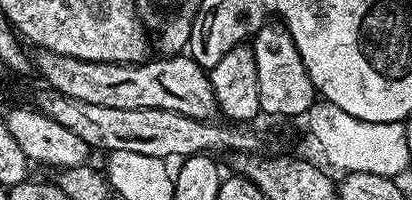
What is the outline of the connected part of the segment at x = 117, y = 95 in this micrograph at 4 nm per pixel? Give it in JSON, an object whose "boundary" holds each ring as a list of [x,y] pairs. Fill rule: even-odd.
{"boundary":[[[39,49],[36,54],[33,65],[47,80],[44,82],[61,95],[81,99],[81,103],[126,109],[160,109],[198,121],[210,121],[220,116],[208,70],[200,67],[189,55],[163,55],[158,58],[160,61],[148,59],[137,65],[114,65],[73,59],[48,49]]]}

